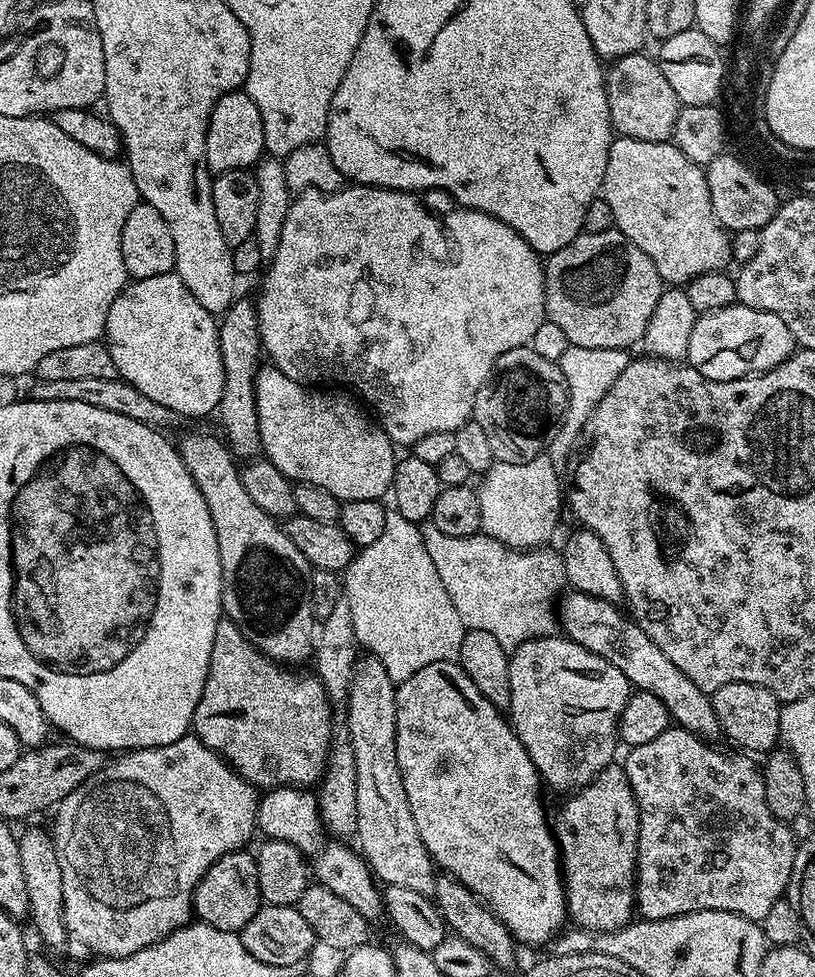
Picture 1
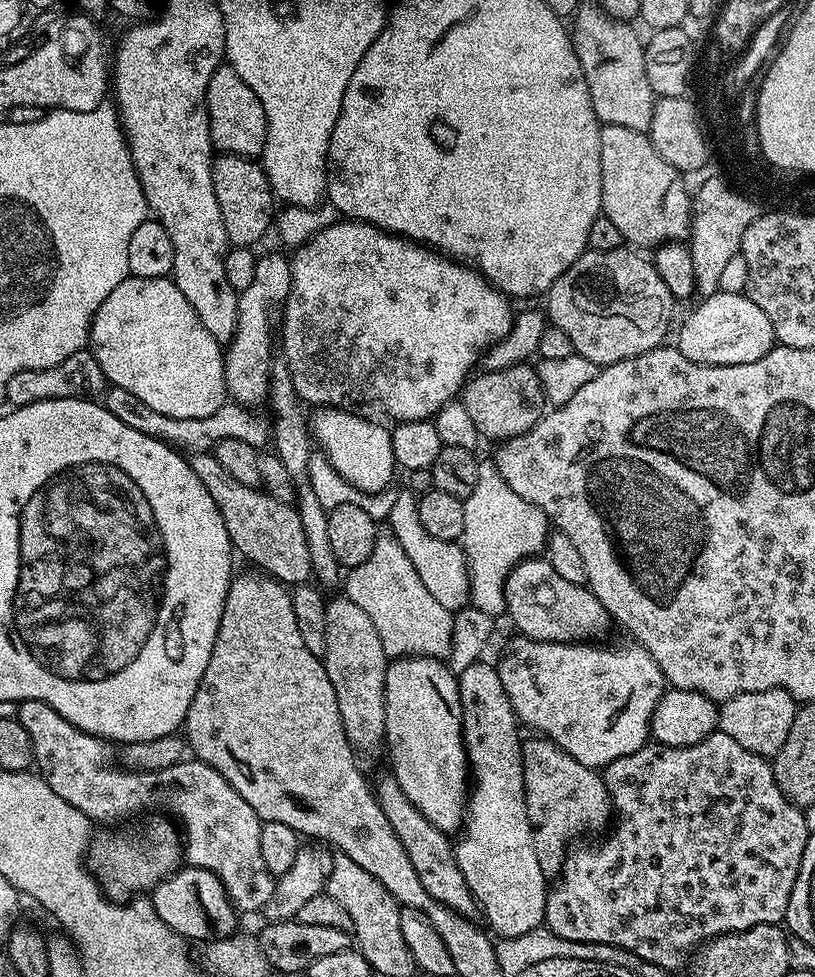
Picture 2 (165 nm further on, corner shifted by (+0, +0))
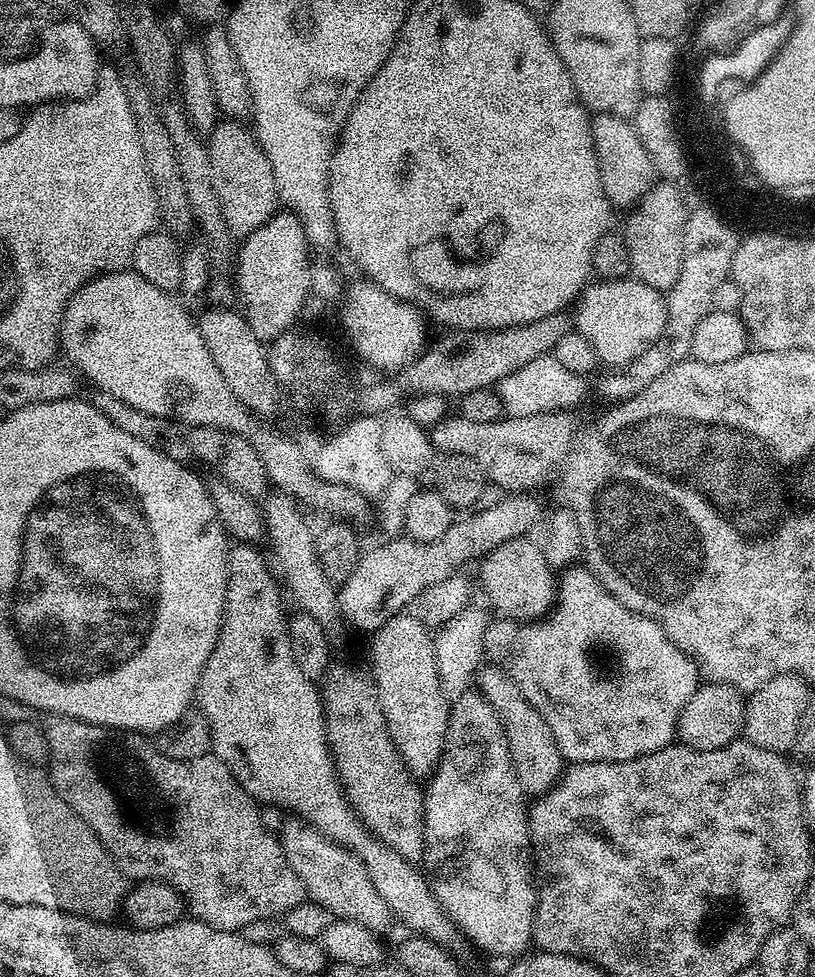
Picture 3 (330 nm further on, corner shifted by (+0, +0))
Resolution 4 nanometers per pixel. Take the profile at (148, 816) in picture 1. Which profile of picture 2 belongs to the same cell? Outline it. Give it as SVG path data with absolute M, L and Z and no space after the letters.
M172 824L146 825L144 836L148 840L141 844L136 840L123 840L120 836L104 836L100 844L89 843L86 867L96 877L105 896L127 902L137 894L144 894L155 888L160 881L181 867L182 836L177 825Z

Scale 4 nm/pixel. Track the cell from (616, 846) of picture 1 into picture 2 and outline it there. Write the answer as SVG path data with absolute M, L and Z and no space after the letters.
M547 738L525 739L522 747L524 750L524 801L526 802L526 814L532 827L532 841L534 842L534 854L538 857L538 866L542 866L545 877L559 877L564 868L566 847L564 843L580 836L583 832L592 832L595 828L609 827L614 816L612 807L612 795L608 793L608 787L604 785L604 777L595 768L582 766L570 754L566 754L553 740Z

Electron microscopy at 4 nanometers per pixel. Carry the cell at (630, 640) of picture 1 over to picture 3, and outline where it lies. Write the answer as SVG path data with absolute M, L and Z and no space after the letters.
M531 539L511 540L498 546L483 557L480 566L480 584L488 595L487 603L493 609L496 607L501 617L527 622L542 620L552 611L556 603L558 580L546 558L542 558L542 550L538 550Z

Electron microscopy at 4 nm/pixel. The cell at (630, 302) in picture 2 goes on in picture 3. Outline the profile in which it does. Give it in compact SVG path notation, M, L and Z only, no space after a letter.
M625 278L623 280L601 280L589 283L574 301L574 328L580 332L590 346L596 351L596 359L604 366L629 364L638 354L646 354L650 346L662 334L668 317L668 306L665 297L657 288L646 286L641 280Z

